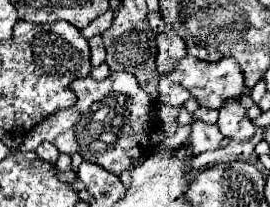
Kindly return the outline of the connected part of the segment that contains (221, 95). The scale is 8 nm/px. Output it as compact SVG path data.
M186 56L176 64L172 82L184 86L206 108L220 108L224 100L240 96L244 88L244 76L232 58L204 62Z

